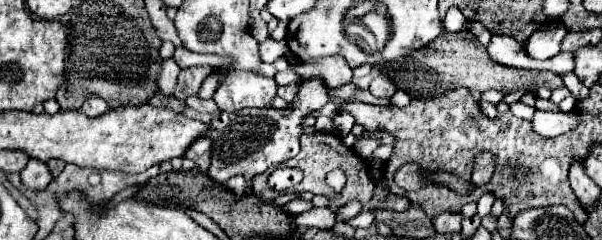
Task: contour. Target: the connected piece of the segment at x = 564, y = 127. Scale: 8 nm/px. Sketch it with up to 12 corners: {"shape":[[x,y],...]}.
{"shape":[[537,110],[531,126],[553,138],[577,126],[577,112]]}

